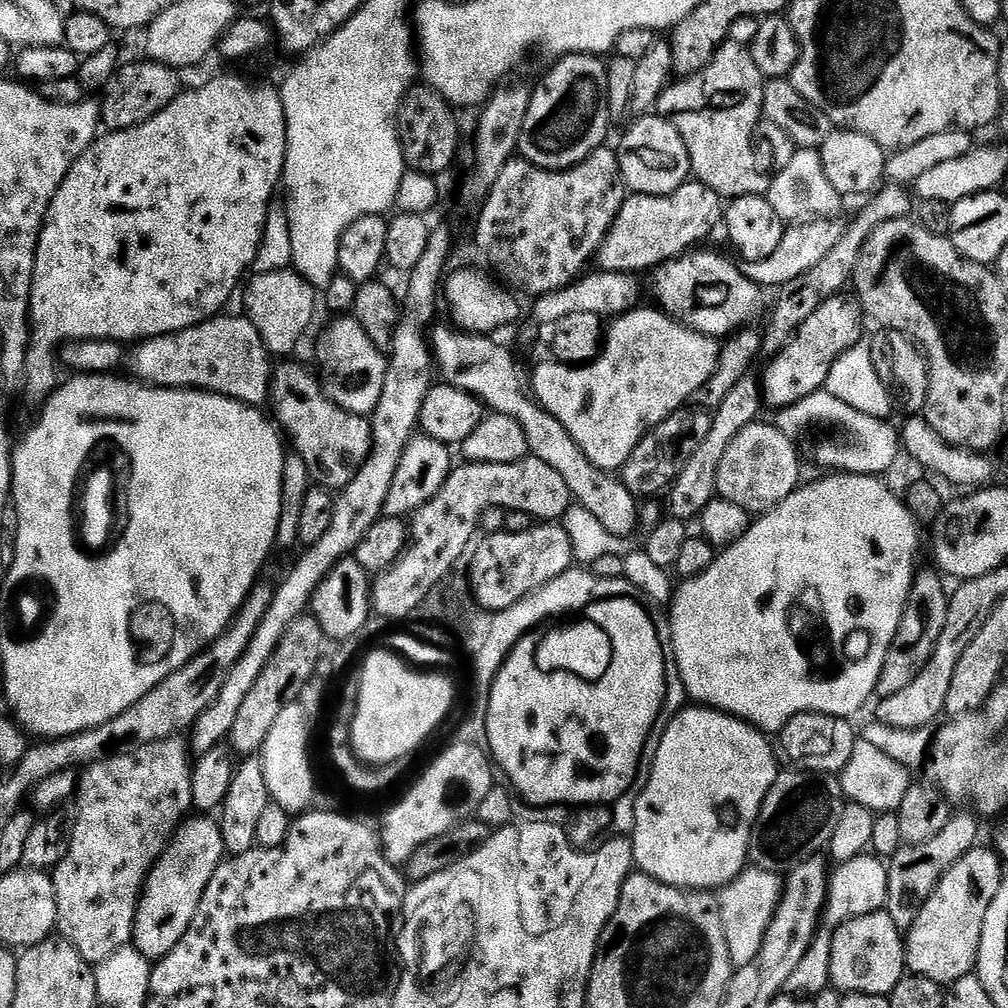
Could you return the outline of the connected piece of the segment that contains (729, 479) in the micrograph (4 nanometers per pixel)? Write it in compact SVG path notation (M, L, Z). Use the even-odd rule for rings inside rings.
M763 422L742 430L730 446L718 458L718 466L712 472L712 491L725 503L731 499L745 505L752 503L761 509L776 504L791 488L798 483L798 465L794 450L790 450L790 442L769 428Z

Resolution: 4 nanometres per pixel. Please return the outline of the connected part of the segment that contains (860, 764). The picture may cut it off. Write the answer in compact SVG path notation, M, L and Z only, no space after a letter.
M861 738L852 739L846 750L846 758L842 760L834 775L841 801L845 805L857 805L874 817L895 813L912 781L909 767L898 763Z

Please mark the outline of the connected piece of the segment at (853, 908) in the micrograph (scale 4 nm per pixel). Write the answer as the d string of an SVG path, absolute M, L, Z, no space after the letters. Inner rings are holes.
M876 854L852 857L844 863L837 863L829 871L826 878L826 895L821 899L821 905L817 908L817 919L814 925L815 937L808 945L807 954L803 955L801 961L788 973L782 991L783 995L793 998L808 998L825 987L828 974L826 949L833 929L844 920L881 911L888 900L888 888L890 889L888 865Z

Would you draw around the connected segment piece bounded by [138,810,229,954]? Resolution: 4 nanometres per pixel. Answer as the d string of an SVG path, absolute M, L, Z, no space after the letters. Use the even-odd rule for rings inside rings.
M200 810L180 825L164 857L148 879L140 906L138 940L149 952L159 954L173 948L186 934L192 919L200 910L210 882L229 859L226 834L222 834L222 818L216 810Z

